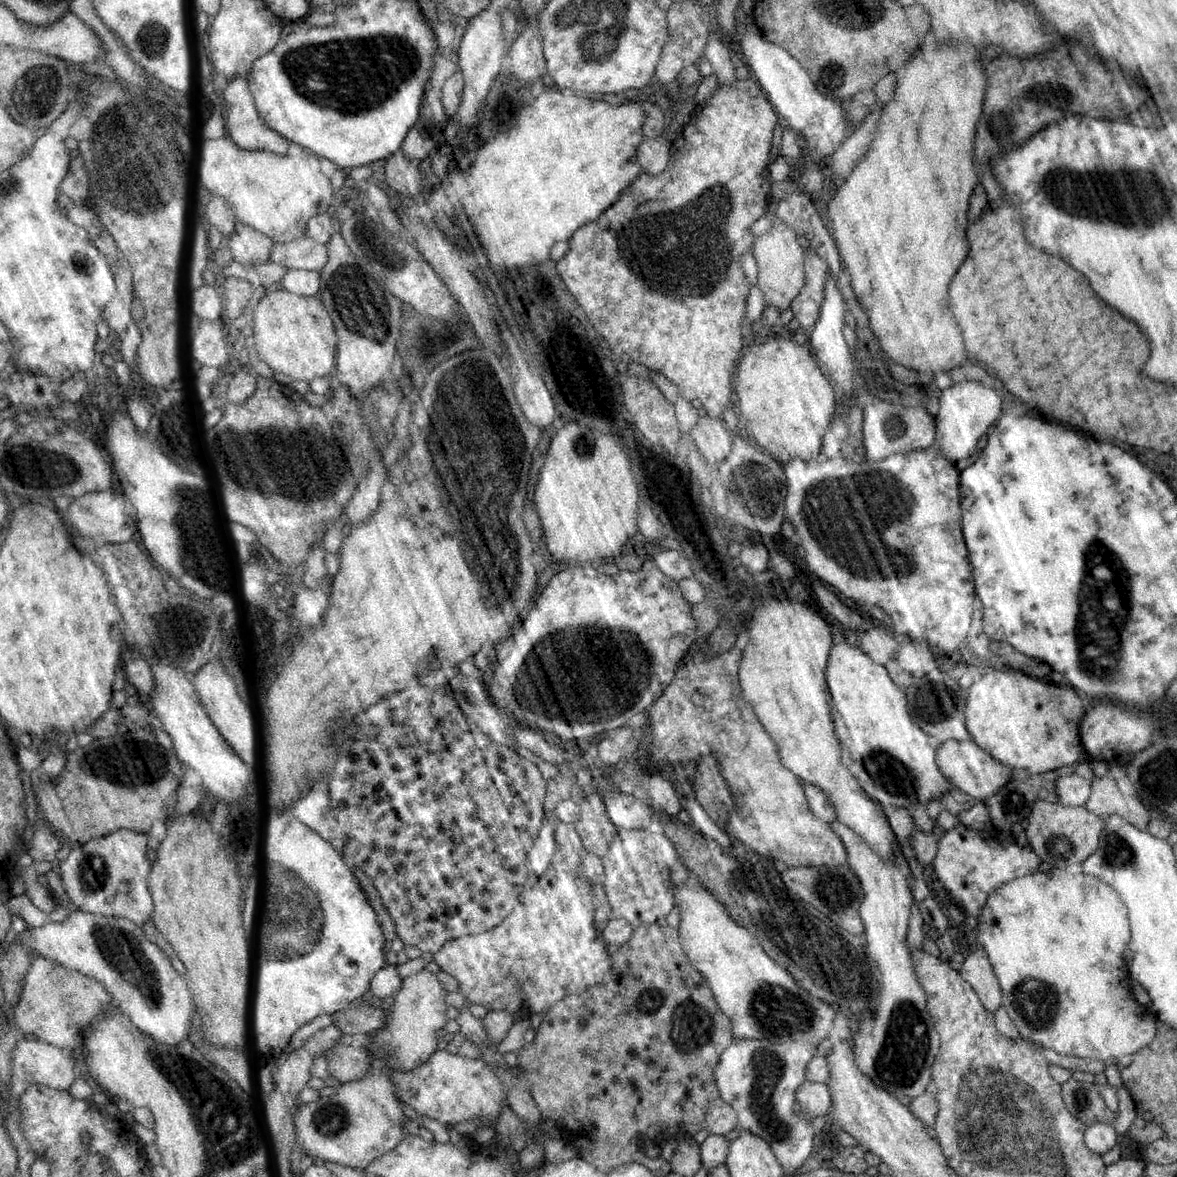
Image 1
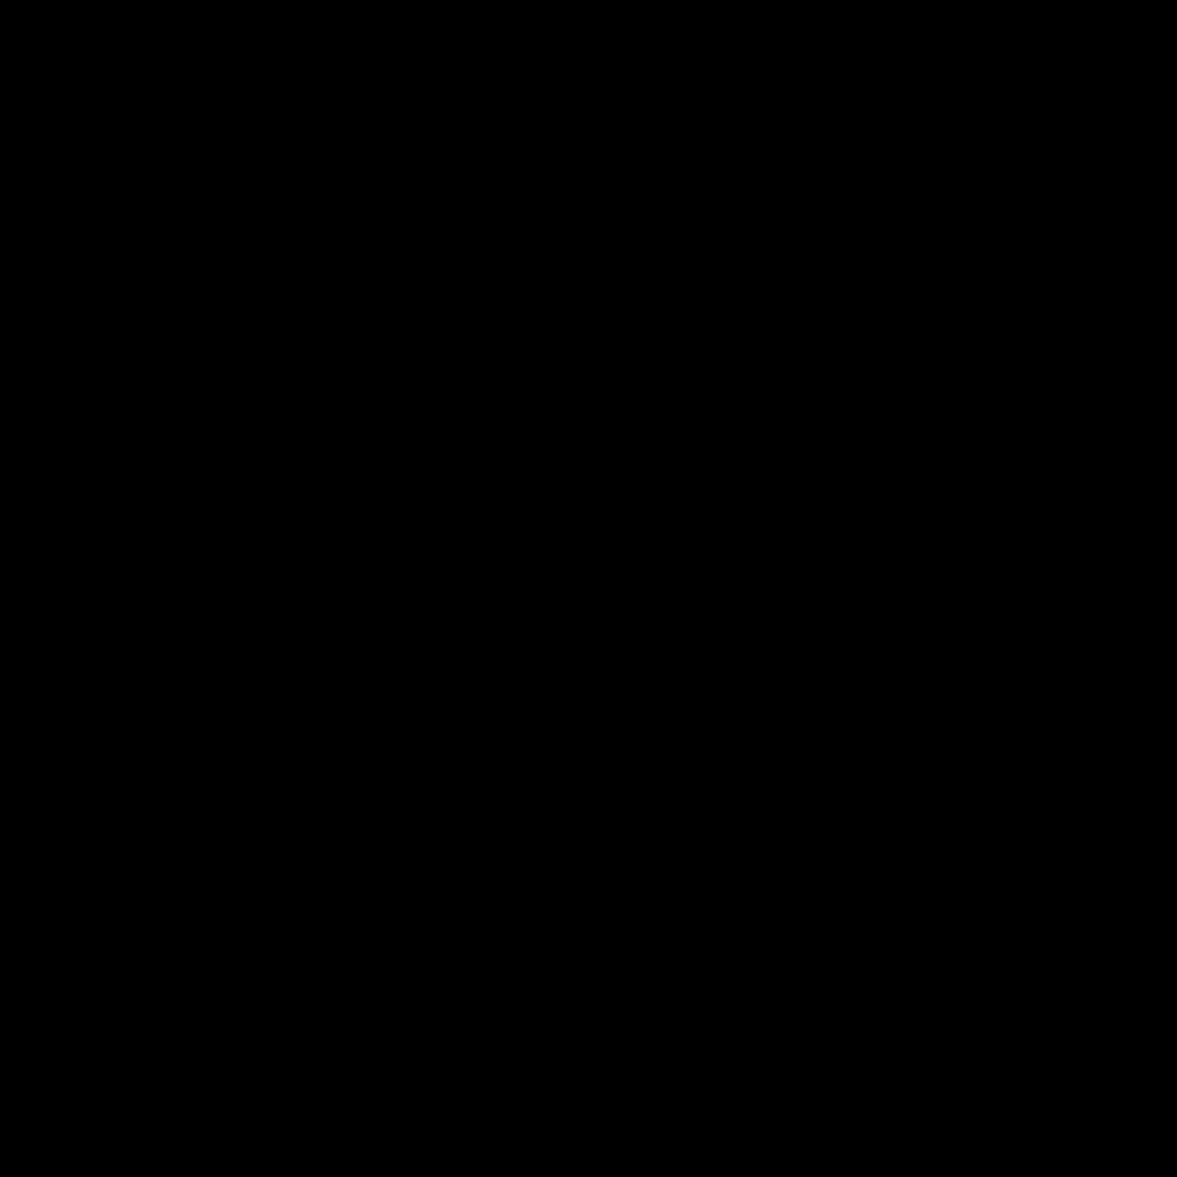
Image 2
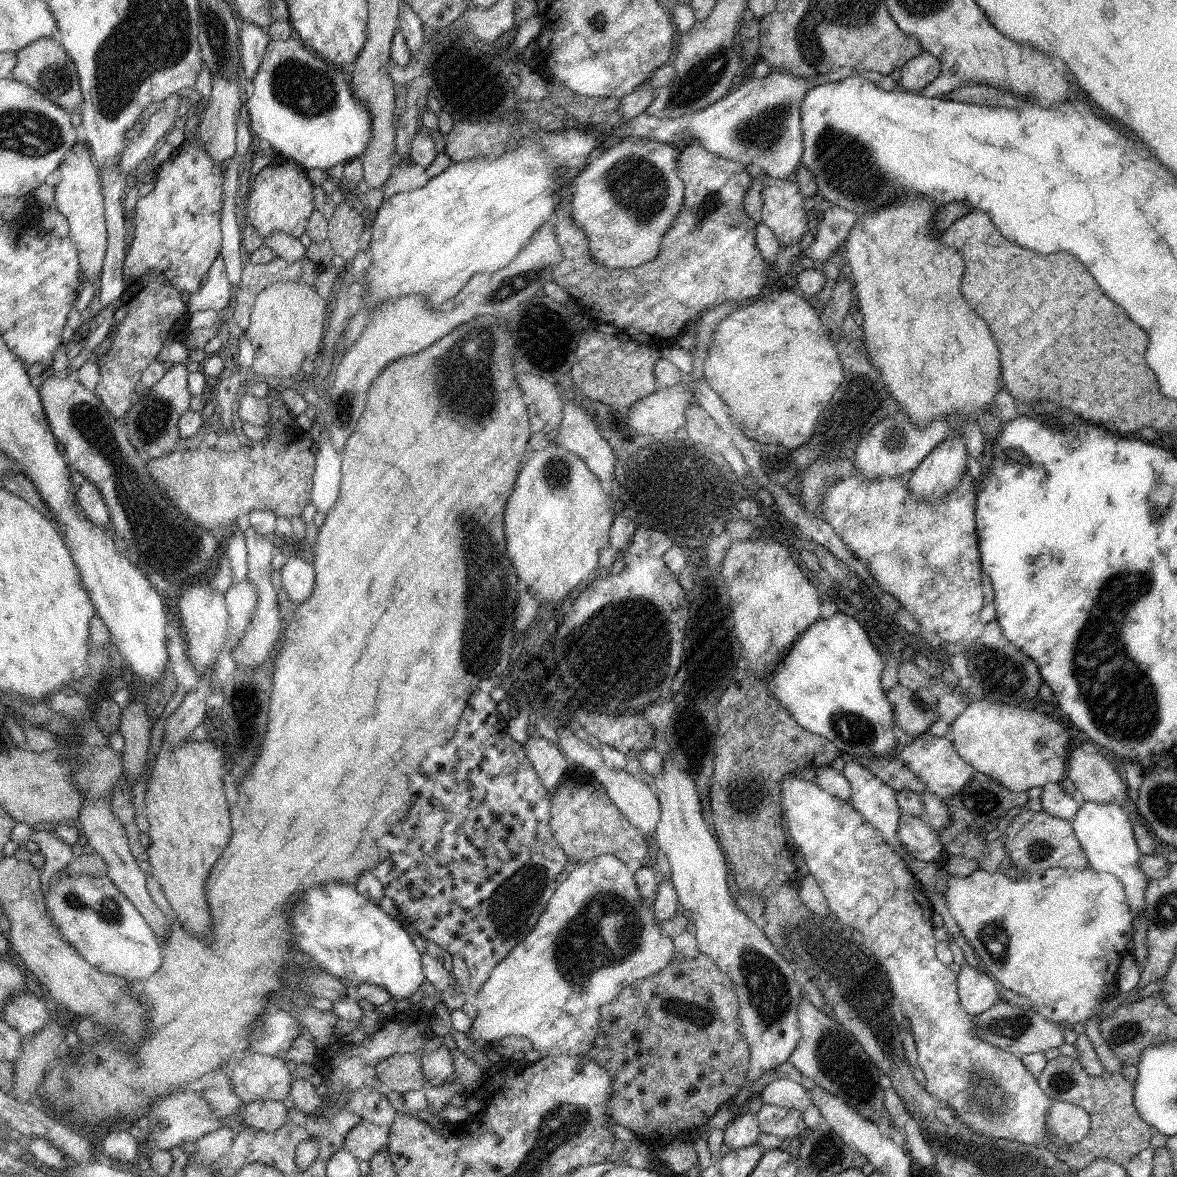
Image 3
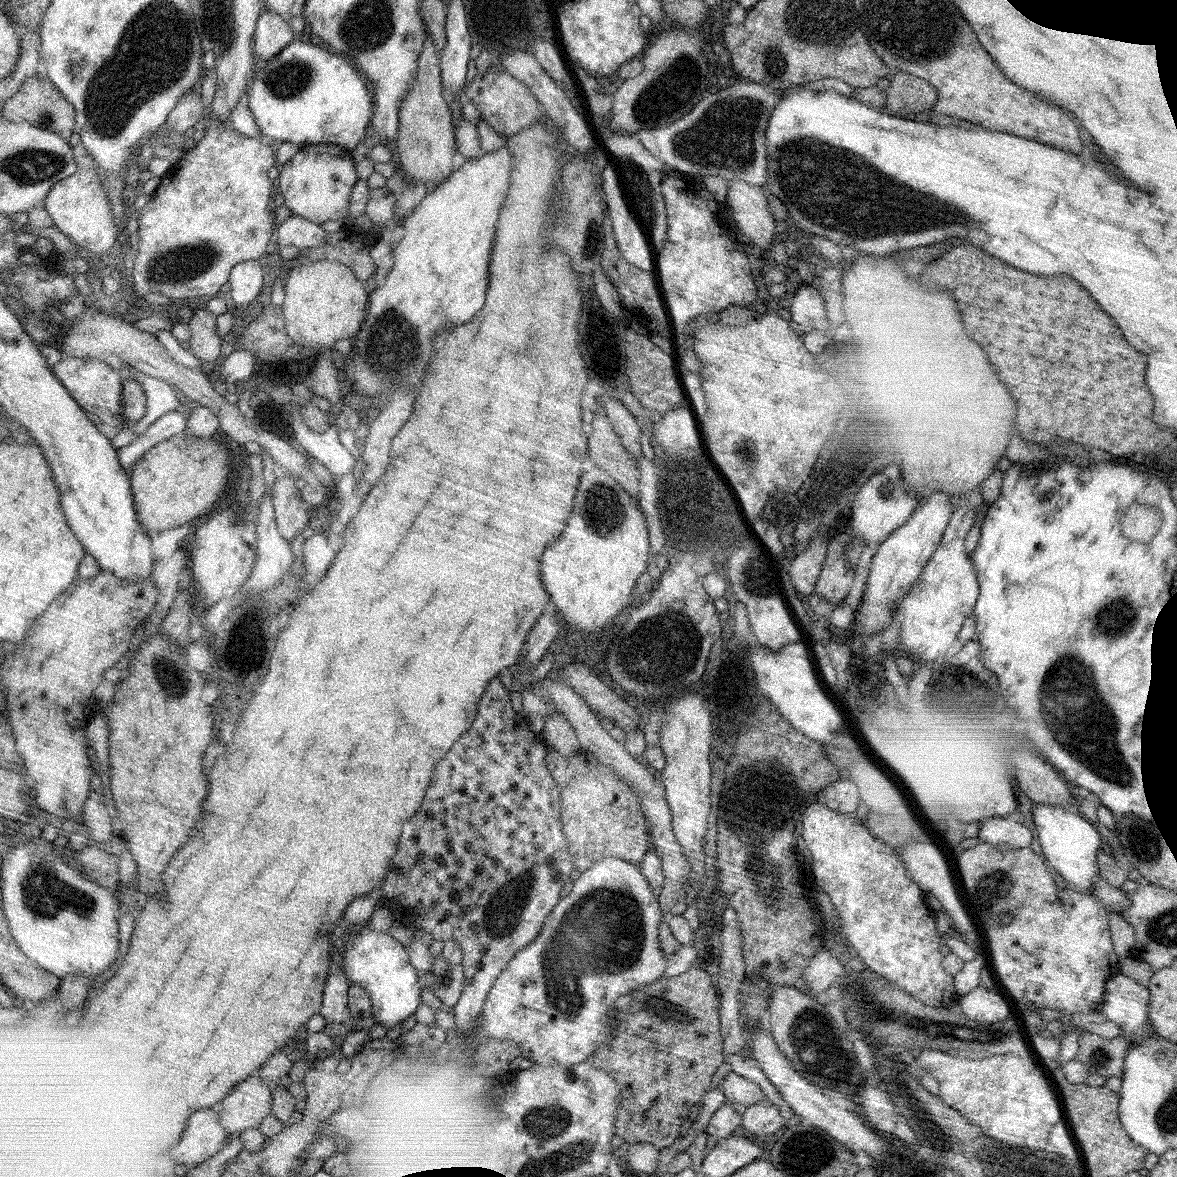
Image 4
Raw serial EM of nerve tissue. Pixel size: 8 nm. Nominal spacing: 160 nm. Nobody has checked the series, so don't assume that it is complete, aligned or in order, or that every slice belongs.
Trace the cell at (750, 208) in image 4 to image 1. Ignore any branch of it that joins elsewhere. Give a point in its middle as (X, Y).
(780, 275)

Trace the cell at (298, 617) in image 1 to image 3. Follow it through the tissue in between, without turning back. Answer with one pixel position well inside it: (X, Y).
(298, 577)

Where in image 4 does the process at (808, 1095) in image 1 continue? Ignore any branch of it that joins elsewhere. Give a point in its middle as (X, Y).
(735, 1090)

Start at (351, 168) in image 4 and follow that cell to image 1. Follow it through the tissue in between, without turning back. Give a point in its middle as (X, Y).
(250, 247)

